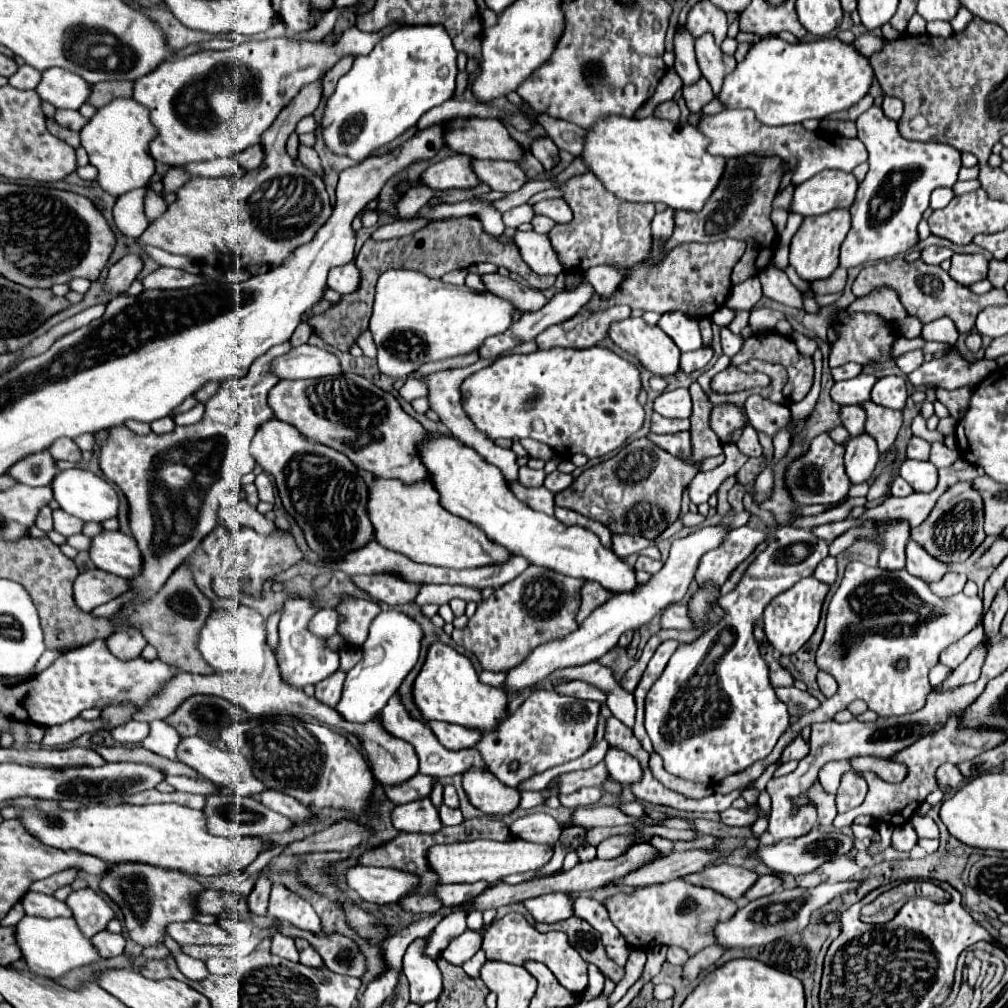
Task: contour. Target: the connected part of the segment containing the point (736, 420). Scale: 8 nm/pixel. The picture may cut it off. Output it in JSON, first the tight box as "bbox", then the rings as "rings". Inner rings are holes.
{"bbox":[711,403,747,445],"rings":[[[723,403],[713,409],[711,425],[713,425],[713,431],[721,437],[723,445],[729,445],[731,433],[737,429],[743,429],[747,425],[747,417],[743,415],[741,407],[737,407],[733,403]]]}

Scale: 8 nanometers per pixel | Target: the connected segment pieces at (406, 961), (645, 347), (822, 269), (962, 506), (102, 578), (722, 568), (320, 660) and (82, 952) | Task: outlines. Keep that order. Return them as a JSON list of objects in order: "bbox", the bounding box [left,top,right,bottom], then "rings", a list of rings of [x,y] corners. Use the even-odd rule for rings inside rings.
[{"bbox":[403,941,441,1007],"rings":[[[421,941],[409,945],[403,957],[403,973],[409,979],[411,1003],[423,1007],[429,1001],[437,1001],[441,993],[441,971],[437,969],[435,961],[425,961],[417,949],[421,949]]]},{"bbox":[609,317,681,377],"rings":[[[627,317],[611,323],[609,339],[623,351],[637,357],[643,367],[655,375],[667,377],[679,371],[681,351],[677,345],[673,345],[661,329],[647,325],[641,317]]]},{"bbox":[789,209,851,283],"rings":[[[833,209],[827,215],[805,217],[803,225],[793,235],[791,249],[789,249],[789,265],[797,271],[797,275],[803,281],[813,283],[817,279],[831,277],[831,273],[839,267],[839,247],[845,241],[849,225],[851,225],[851,217],[847,209]]]},{"bbox":[911,483,985,563],"rings":[[[971,483],[953,485],[939,497],[929,517],[919,527],[911,529],[911,539],[943,563],[963,563],[985,541],[981,495],[971,487]]]},{"bbox":[73,569,129,611],"rings":[[[101,569],[79,573],[79,577],[73,583],[75,601],[83,611],[93,611],[95,607],[119,597],[125,591],[129,591],[127,579],[121,579]]]},{"bbox":[695,527,765,589],"rings":[[[741,527],[723,539],[723,543],[711,551],[707,551],[695,571],[695,581],[699,587],[705,583],[713,583],[717,589],[723,587],[731,571],[745,561],[759,543],[765,541],[765,533],[761,529],[751,529],[751,527]]]},{"bbox":[275,595,340,689],"rings":[[[289,595],[285,599],[283,615],[279,621],[279,645],[275,651],[275,659],[279,663],[279,671],[285,683],[293,685],[295,689],[305,689],[305,685],[317,685],[319,681],[327,679],[333,675],[340,666],[339,653],[327,647],[327,639],[311,633],[307,629],[311,617],[321,611],[323,607],[315,603],[313,597],[299,597],[299,595]]]},{"bbox":[15,915,97,979],"rings":[[[25,915],[17,925],[15,925],[15,939],[21,949],[23,959],[27,961],[29,971],[35,975],[43,975],[49,979],[59,979],[71,969],[89,965],[97,961],[97,949],[93,949],[91,939],[87,939],[79,929],[77,923],[69,919],[45,919],[45,917],[31,917]]]}]

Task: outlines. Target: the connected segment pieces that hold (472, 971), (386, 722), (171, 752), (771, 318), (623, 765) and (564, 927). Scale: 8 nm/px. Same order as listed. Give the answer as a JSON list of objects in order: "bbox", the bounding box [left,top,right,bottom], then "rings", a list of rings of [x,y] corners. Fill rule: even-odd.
[{"bbox":[463,951,485,977],"rings":[[[479,951],[473,959],[469,959],[469,961],[463,963],[463,969],[467,971],[467,975],[471,975],[471,977],[479,977],[479,971],[481,971],[483,963],[485,963],[485,953]]]},{"bbox":[383,695,485,777],"rings":[[[393,695],[389,699],[389,705],[385,705],[385,709],[383,709],[383,727],[393,737],[409,741],[415,747],[415,751],[419,755],[419,771],[425,773],[425,775],[431,775],[431,777],[451,777],[451,775],[465,773],[465,769],[469,769],[469,767],[485,767],[485,763],[481,761],[481,753],[475,747],[467,749],[467,751],[465,749],[461,749],[461,751],[449,751],[449,749],[445,749],[437,741],[437,737],[433,737],[433,731],[423,721],[411,719],[411,715],[401,705],[401,701],[399,701],[397,695]]]},{"bbox":[141,721,179,761],"rings":[[[153,721],[151,723],[151,733],[149,737],[141,743],[143,749],[147,751],[153,751],[165,759],[173,759],[173,761],[179,761],[177,757],[177,745],[179,745],[179,733],[167,725],[165,721]]]},{"bbox":[749,309,783,333],"rings":[[[753,309],[749,315],[749,327],[753,329],[753,333],[767,331],[767,329],[773,329],[773,325],[779,319],[783,319],[783,313],[779,313],[779,311],[757,311],[757,309]]]},{"bbox":[605,749,643,785],"rings":[[[607,749],[605,763],[607,763],[609,775],[621,785],[633,785],[643,775],[641,763],[635,757],[629,757],[629,753],[621,753],[619,749]]]},{"bbox":[535,917,625,983],"rings":[[[571,917],[567,921],[559,921],[553,925],[547,923],[535,923],[537,931],[563,931],[569,937],[569,943],[581,953],[581,957],[593,965],[599,967],[599,971],[609,977],[613,983],[619,983],[623,979],[625,969],[617,967],[605,953],[603,945],[601,945],[601,935],[597,931],[593,931],[593,927],[587,921],[581,921],[579,917]]]}]

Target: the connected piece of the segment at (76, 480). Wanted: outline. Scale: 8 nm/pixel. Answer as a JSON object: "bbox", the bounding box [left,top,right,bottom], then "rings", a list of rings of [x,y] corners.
{"bbox":[53,469,119,523],"rings":[[[87,469],[61,471],[59,477],[55,477],[53,481],[53,493],[55,493],[55,501],[61,505],[65,513],[79,517],[83,521],[103,523],[107,519],[115,519],[119,511],[119,495],[115,493],[115,489],[105,479],[93,475]]]}

